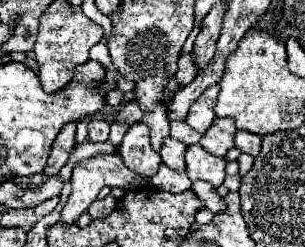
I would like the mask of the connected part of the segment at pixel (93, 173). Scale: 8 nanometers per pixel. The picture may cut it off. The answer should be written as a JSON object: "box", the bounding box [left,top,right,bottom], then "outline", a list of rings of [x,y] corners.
{"box":[61,153,149,225],"outline":[[[113,153],[113,155],[97,155],[97,157],[91,157],[91,159],[85,159],[81,161],[75,169],[73,169],[73,177],[71,177],[71,195],[69,195],[69,201],[67,205],[63,207],[61,211],[61,221],[63,223],[69,223],[73,225],[81,213],[85,213],[89,209],[89,205],[97,199],[97,193],[105,186],[121,187],[126,189],[129,184],[134,183],[139,186],[146,186],[149,183],[149,179],[143,179],[139,177],[137,173],[131,173],[131,169],[127,169],[119,157],[119,153]]]}

